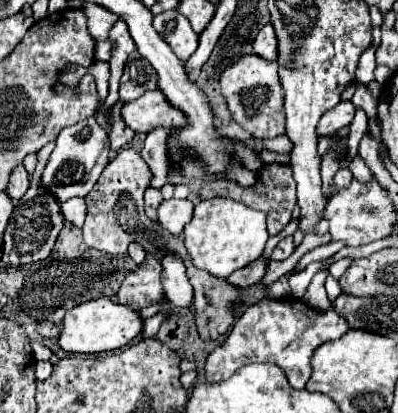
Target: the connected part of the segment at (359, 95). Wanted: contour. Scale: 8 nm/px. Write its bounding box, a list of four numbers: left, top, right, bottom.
[351,84,379,118]

